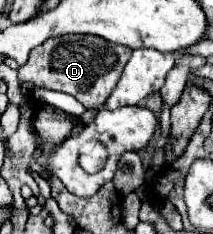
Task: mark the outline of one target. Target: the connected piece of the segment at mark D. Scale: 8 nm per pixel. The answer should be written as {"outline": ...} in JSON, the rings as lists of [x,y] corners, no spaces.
{"outline":[[[65,34],[59,38],[49,38],[47,42],[31,50],[27,64],[19,70],[19,82],[31,82],[39,88],[71,94],[87,110],[97,110],[115,88],[129,56],[129,48],[111,44],[105,38],[93,34]]]}

